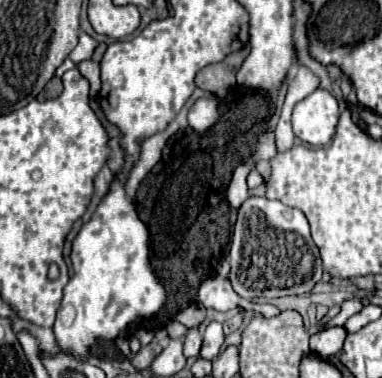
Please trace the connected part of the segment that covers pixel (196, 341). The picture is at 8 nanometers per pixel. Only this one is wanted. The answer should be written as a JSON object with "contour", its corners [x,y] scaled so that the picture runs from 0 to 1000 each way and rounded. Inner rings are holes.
{"contour":[[[516,865],[495,870],[484,886],[484,913],[479,913],[479,939],[484,944],[516,944],[526,923],[526,881]]]}

